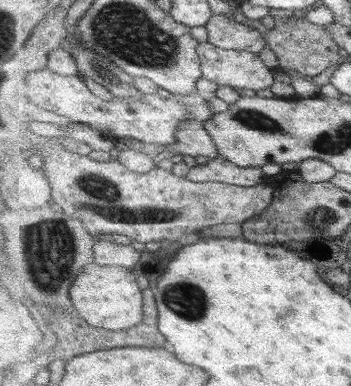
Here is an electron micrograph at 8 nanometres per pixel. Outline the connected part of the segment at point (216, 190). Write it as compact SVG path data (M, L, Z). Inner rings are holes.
M55 120L45 122L45 127L47 133L31 140L28 144L28 152L43 169L45 177L50 182L53 207L64 210L68 216L80 219L86 225L88 233L94 238L98 239L102 234L118 234L128 236L144 245L162 240L170 243L177 240L191 240L196 236L197 230L208 228L208 226L247 225L271 206L274 189L265 183L253 187L218 182L196 183L175 175L172 170L165 170L158 166L146 174L132 172L118 159L114 162L97 162L88 155L69 152L54 133Z

